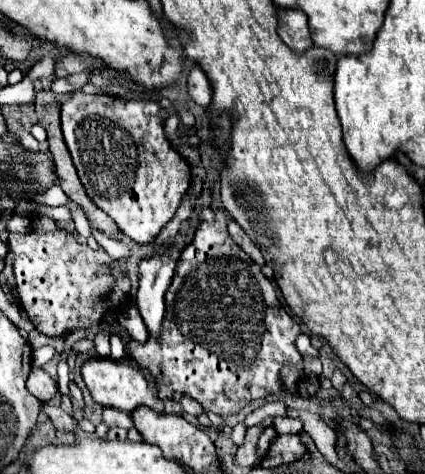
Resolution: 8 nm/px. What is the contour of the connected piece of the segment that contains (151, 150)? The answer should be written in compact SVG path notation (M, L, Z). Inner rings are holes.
M75 91L61 105L61 127L89 199L133 241L149 243L157 237L175 215L191 181L189 163L165 137L161 105L155 101L125 101L113 95L85 95Z

